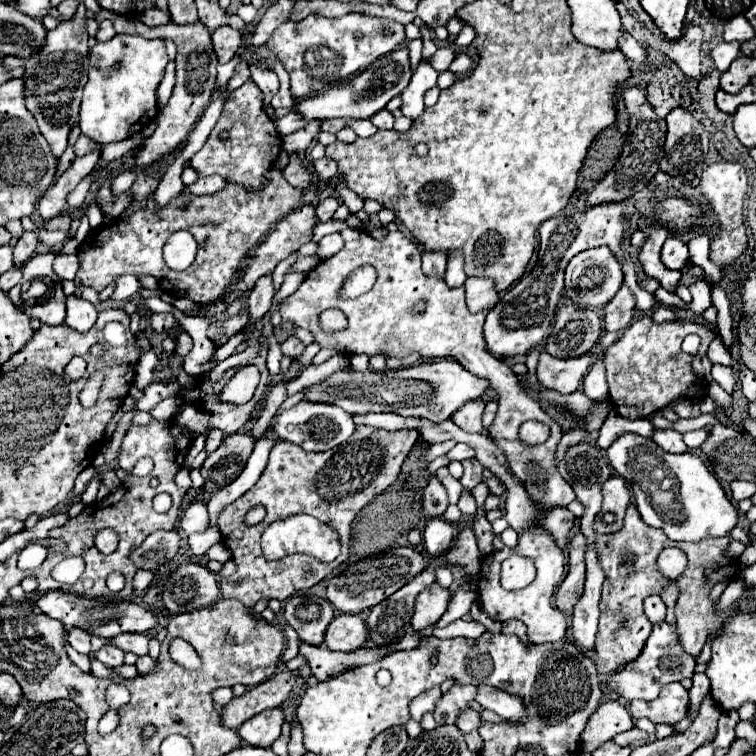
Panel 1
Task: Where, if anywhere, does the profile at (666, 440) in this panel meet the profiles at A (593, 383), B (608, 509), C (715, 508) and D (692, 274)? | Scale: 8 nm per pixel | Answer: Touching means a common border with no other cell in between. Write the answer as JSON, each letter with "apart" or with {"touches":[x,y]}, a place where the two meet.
{"A":"apart","B":"apart","C":{"touches":[666,449]},"D":"apart"}

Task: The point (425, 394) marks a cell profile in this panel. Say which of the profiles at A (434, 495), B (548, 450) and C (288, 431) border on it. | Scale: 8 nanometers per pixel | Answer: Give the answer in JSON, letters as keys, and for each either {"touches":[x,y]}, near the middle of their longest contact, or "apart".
{"A":"apart","B":{"touches":[463,367]},"C":{"touches":[330,403]}}

